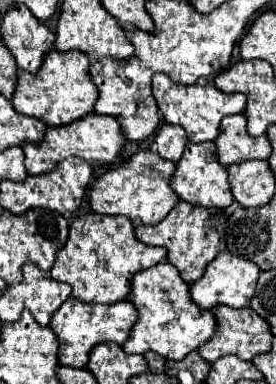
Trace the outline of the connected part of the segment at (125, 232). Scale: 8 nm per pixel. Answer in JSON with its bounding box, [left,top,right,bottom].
[50,214,166,304]

